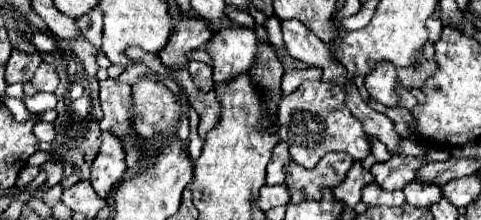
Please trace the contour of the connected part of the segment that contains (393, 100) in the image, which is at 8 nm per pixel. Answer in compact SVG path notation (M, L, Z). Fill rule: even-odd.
M379 62L379 66L375 68L375 74L365 78L365 88L375 102L385 104L389 108L399 106L397 70L395 66L391 66L391 62Z

